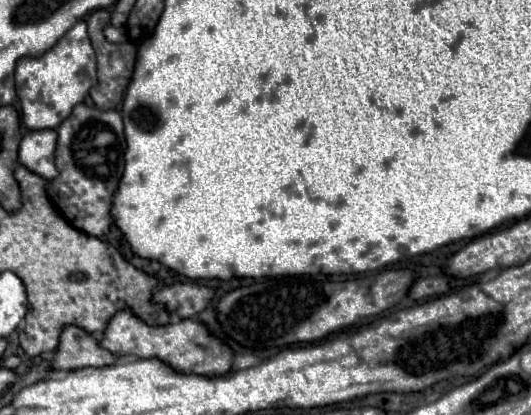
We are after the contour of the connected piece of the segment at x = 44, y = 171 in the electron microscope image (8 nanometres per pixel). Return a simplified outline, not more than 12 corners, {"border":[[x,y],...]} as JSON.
{"border":[[31,131],[19,161],[33,173],[55,179],[57,133]]}

